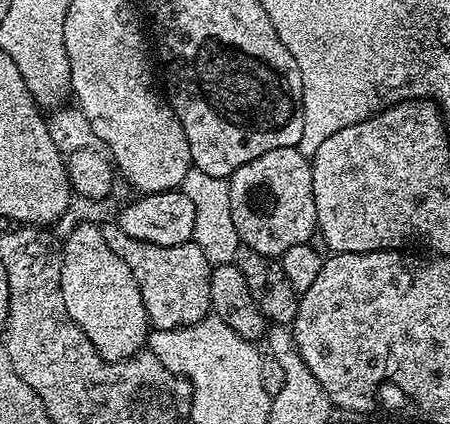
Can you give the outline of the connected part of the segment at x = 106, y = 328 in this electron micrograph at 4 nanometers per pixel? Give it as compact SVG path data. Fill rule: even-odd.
M97 223L79 224L63 244L59 269L59 289L69 318L99 352L102 360L128 360L144 351L149 340L149 321L133 270L109 250L103 229Z

